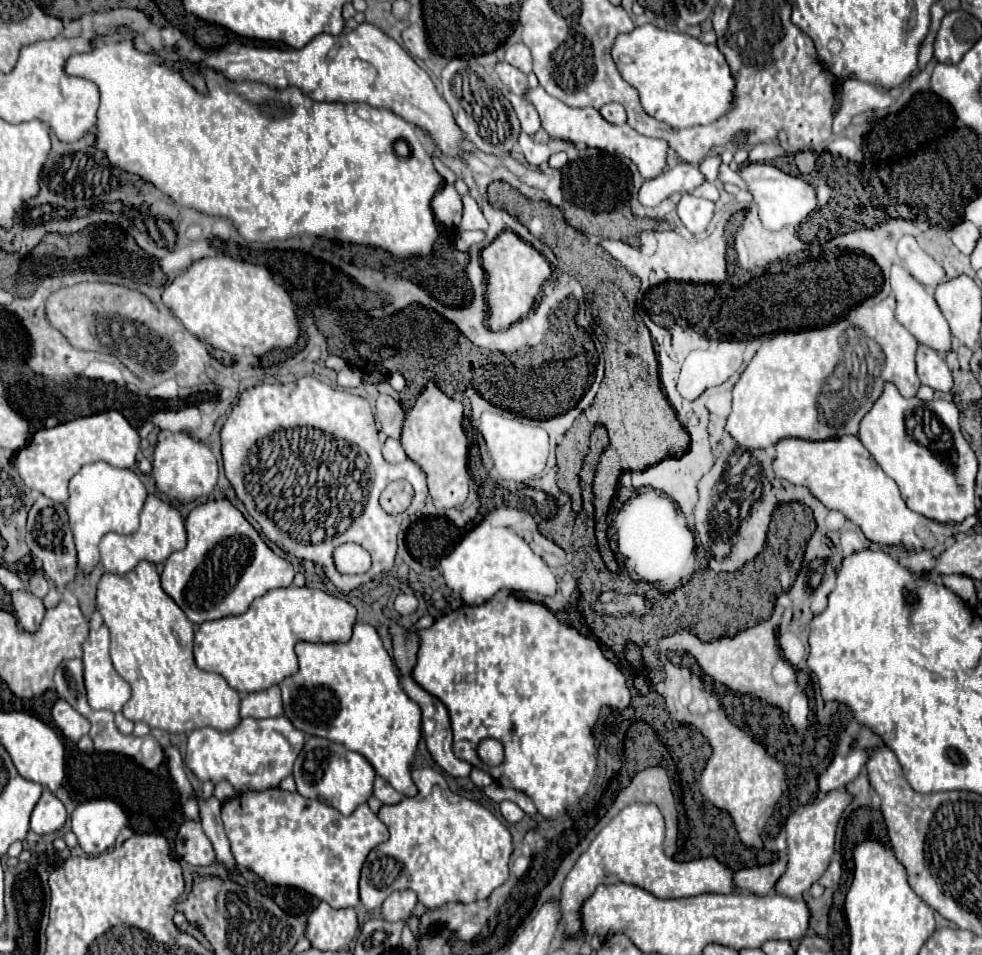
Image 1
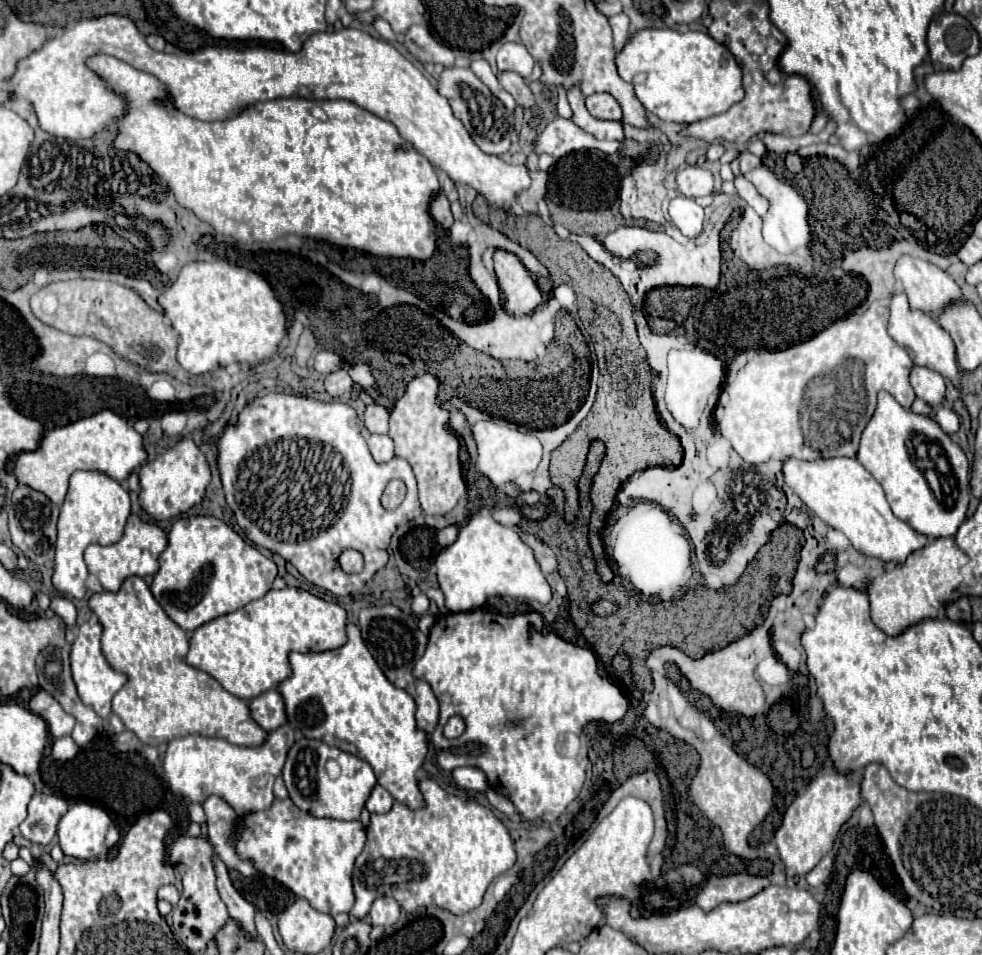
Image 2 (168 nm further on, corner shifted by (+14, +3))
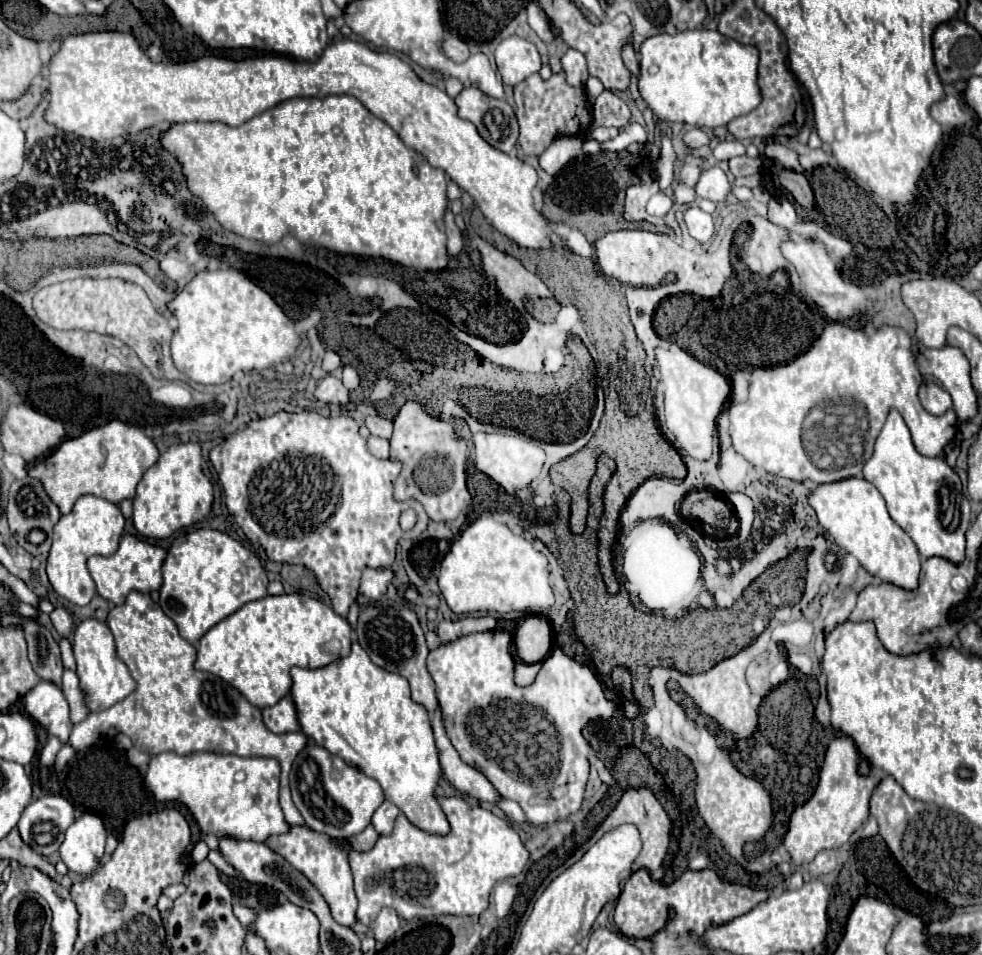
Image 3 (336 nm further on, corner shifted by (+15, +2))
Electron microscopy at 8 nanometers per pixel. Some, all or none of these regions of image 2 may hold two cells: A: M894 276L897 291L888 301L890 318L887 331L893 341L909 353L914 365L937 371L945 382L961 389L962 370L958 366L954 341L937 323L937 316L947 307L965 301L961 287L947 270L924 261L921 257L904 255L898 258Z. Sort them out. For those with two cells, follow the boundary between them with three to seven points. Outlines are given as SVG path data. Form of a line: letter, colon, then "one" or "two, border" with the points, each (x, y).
A: two, border (897, 290), (900, 290), (905, 295), (908, 305), (912, 309), (926, 312), (935, 319)

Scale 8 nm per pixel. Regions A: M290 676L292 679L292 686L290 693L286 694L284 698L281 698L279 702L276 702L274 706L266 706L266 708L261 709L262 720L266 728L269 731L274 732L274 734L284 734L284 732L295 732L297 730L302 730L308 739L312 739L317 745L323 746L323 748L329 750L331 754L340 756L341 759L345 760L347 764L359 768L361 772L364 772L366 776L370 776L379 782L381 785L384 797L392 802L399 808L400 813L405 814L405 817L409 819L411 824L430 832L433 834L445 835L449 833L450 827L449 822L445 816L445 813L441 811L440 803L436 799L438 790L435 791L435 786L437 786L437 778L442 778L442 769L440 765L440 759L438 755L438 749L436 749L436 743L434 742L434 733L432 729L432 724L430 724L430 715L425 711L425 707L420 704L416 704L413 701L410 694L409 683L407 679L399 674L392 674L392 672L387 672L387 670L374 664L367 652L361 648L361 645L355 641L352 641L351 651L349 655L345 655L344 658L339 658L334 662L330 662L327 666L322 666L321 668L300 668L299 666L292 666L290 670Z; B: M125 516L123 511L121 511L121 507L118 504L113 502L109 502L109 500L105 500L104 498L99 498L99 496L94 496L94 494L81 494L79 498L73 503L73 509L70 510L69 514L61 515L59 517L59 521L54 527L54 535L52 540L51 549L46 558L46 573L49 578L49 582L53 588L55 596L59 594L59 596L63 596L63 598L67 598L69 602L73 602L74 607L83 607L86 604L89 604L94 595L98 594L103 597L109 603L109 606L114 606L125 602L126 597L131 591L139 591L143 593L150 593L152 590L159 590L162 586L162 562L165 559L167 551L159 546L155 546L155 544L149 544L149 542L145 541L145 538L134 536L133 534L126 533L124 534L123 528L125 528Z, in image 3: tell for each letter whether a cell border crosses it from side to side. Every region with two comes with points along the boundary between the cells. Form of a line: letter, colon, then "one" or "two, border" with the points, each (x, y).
A: two, border (290, 693), (289, 695), (292, 699), (300, 728)
B: two, border (123, 533), (114, 552), (110, 555), (92, 555), (85, 562), (97, 593)

